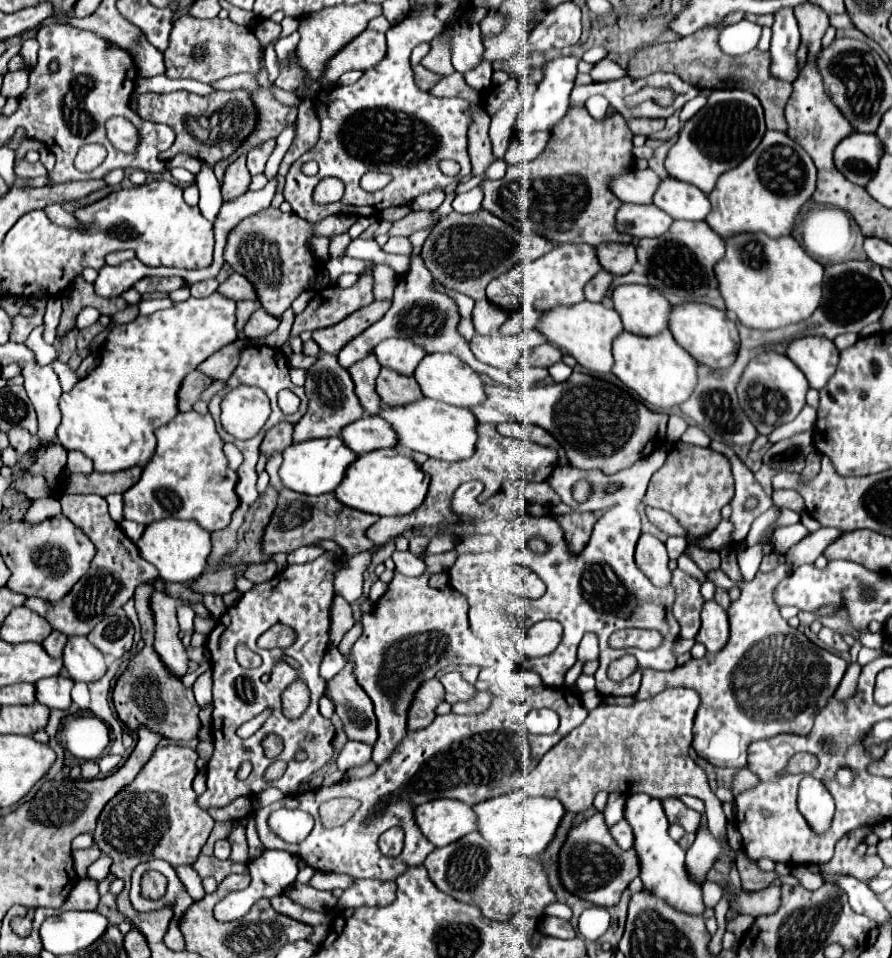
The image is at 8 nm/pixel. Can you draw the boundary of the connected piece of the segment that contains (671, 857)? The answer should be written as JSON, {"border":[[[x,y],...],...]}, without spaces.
{"border":[[[637,792],[635,796],[627,796],[625,814],[623,818],[631,822],[631,830],[635,832],[635,844],[633,850],[639,856],[639,868],[641,868],[641,880],[643,886],[661,900],[669,902],[681,912],[687,914],[703,914],[703,900],[701,900],[701,886],[691,880],[685,868],[685,850],[669,836],[669,822],[663,812],[661,800],[655,800],[647,794]]]}

